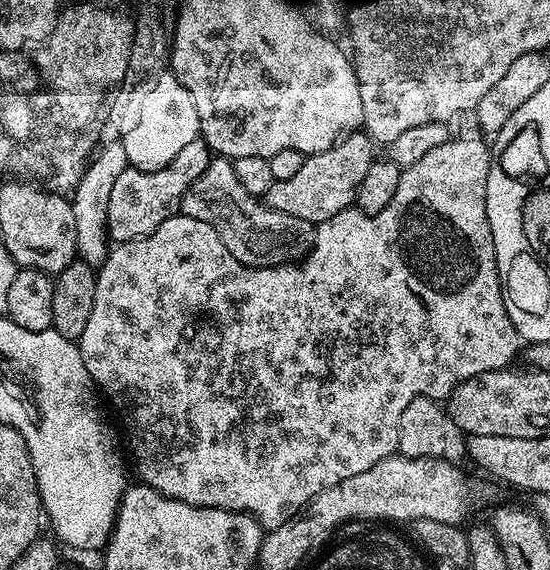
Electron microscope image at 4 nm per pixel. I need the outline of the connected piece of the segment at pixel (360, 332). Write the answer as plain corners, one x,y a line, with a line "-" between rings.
454,136
454,137
451,137
451,139
450,139
450,141
448,141
448,142
445,142
445,143
444,143
444,144
440,144
440,148
432,148
432,152
427,152
427,154
426,154
426,155
425,155
425,156
424,156
424,157
422,157
422,159
420,159
420,160
416,160
416,164
412,164
412,165
411,165
411,166
407,166
407,167
405,167
405,169
403,169
403,170
402,170
402,175
401,175
401,176
400,176
400,184
396,184
396,196
392,196
392,200
388,200
388,205
386,205
386,206
385,206
385,207
384,207
384,208
380,208
380,212
376,212
376,213
375,213
375,214
366,214
366,213
364,213
364,212
363,212
363,211
362,211
362,210
360,210
360,209
357,209
357,208
351,208
351,209
349,209
349,210
341,210
341,211
340,211
340,212
336,212
336,216
332,216
332,217
331,217
331,218
329,218
329,219
328,219
328,220
324,220
324,221
323,221
323,222
319,222
319,223
317,223
317,226
316,226
316,229
315,229
315,230
318,230
318,231
316,231
316,232
315,232
315,234
314,234
314,231
313,231
313,234
312,234
312,242
313,242
313,245
311,245
311,246
310,246
310,247
309,247
309,249
307,249
307,251
306,251
306,253
305,253
305,255
304,255
304,257
303,257
303,258
302,258
302,259
301,259
301,260
295,260
295,261
293,261
293,262
287,262
287,263
286,263
286,265
285,265
285,266
249,266
249,265
248,265
248,264
244,264
244,263
243,263
243,262
241,262
241,261
240,261
240,260
236,260
236,256
232,256
232,252
228,252
228,248
224,248
224,240
220,240
220,236
219,236
219,235
218,235
218,234
217,234
217,232
215,232
215,231
214,231
214,230
213,230
213,228
212,228
212,227
211,227
211,226
209,226
209,225
208,225
208,224
204,224
204,220
196,220
196,219
195,219
195,218
193,218
193,217
192,217
192,216
188,216
188,215
187,215
187,214
183,214
183,213
181,213
181,212
179,212
179,213
177,213
177,214
175,214
175,215
174,215
174,217
173,217
173,218
169,218
169,219
168,219
168,220
164,220
164,224
160,224
160,228
156,228
156,232
152,232
152,233
151,233
151,234
149,234
149,235
148,235
148,236
144,236
144,237
143,237
143,238
137,238
137,240
135,240
135,241
134,241
134,242
124,242
124,243
121,243
121,244
118,244
118,245
115,245
115,246
114,246
114,247
113,247
113,249
111,249
111,250
110,250
110,251
109,251
109,253
107,253
107,256
106,256
106,261
105,261
105,262
103,262
103,263
102,263
102,265
101,265
101,267
100,267
100,269
99,269
99,270
98,270
98,271
97,271
97,278
96,278
96,280
95,280
95,299
94,299
94,301
93,301
93,303
92,303
92,312
91,312
91,313
89,313
89,315
88,315
88,322
87,322
87,324
86,324
86,325
85,325
85,329
84,329
84,332
83,332
83,334
82,334
82,335
80,335
80,337
79,337
79,338
78,338
78,340
77,340
77,343
78,343
78,350
79,350
79,352
80,352
80,353
81,353
81,354
82,354
82,359
83,359
83,360
84,360
84,364
85,364
85,365
86,365
86,367
87,367
87,368
88,368
88,372
89,372
89,373
90,373
90,378
91,378
91,379
92,379
92,381
94,381
94,384
95,384
95,387
97,387
97,389
98,389
98,390
99,390
99,391
101,391
101,393
102,393
102,394
103,394
103,395
105,395
105,394
104,394
104,393
106,393
106,394
107,394
107,396
108,396
108,397
110,397
110,402
111,402
111,404
112,404
112,405
114,405
114,406
115,406
115,408
116,408
116,409
118,409
118,414
119,414
119,416
120,416
120,417
122,417
122,422
123,422
123,424
124,424
124,425
126,425
126,430
127,430
127,432
128,432
128,433
130,433
130,450
131,450
131,452
132,452
132,453
134,453
134,462
135,462
135,464
136,464
136,465
138,465
138,474
139,474
139,476
140,476
140,477
142,477
142,478
139,478
139,479
141,479
141,481
142,481
142,482
143,482
143,483
145,483
145,485
148,485
148,486
151,486
151,487
152,487
152,489
154,489
154,490
159,490
159,491
160,491
160,492
161,492
161,493
162,493
162,494
163,494
163,495
164,495
164,496
168,496
168,497
169,497
169,498
175,498
175,499
176,499
176,500
180,500
180,501
181,501
181,502
187,502
187,503
188,503
188,504
192,504
192,505
193,505
193,506
207,506
207,507
208,507
208,508
220,508
220,509
221,509
221,510
240,510
240,511
242,511
242,513
244,513
244,514
253,514
253,515
254,515
254,517
255,517
255,518
257,518
257,520
258,520
258,522
259,522
259,523
261,523
261,525
262,525
262,526
263,526
263,527
264,527
264,528
265,528
265,529
266,529
266,530
267,530
267,531
272,531
272,530
275,530
275,529
276,529
276,528
280,528
280,527
281,527
281,526
282,526
282,525
284,525
284,523
285,523
285,522
286,522
286,521
288,521
288,520
289,520
289,518
297,518
297,517
298,517
298,515
299,515
299,513
300,513
300,511
301,511
301,510
302,510
302,509
303,509
303,508
305,508
305,507
307,507
307,506
309,506
309,505
310,505
310,503
311,503
311,502
313,502
313,500
314,500
314,498
315,498
315,496
317,496
317,494
319,494
319,493
320,493
320,492
324,492
324,491
325,491
325,490
327,490
327,489
328,489
328,488
332,488
332,487
333,487
333,486
335,486
335,485
336,485
336,484
340,484
340,480
348,480
348,476
357,476
357,474
358,474
358,473
360,473
360,472
368,472
368,468
372,468
372,464
380,464
380,460
384,460
384,459
385,459
385,458
388,458
388,457
390,457
390,455
391,455
391,454
393,454
393,453
395,453
395,451
397,451
397,449
398,449
398,425
399,425
399,424
400,424
400,412
404,412
404,408
408,408
408,404
410,404
410,403
411,403
411,402
412,402
412,400
414,400
414,399
416,399
416,398
432,398
432,399
435,399
435,400
445,400
445,399
447,399
447,398
449,398
449,396
450,396
450,393
451,393
451,392
452,392
452,391
454,391
454,389
455,389
455,388
457,388
457,386
458,386
458,385
460,385
460,383
462,383
462,382
463,382
463,381
464,381
464,380
468,380
468,379
469,379
469,378
471,378
471,377
472,377
472,376
476,376
476,375
477,375
477,374
487,374
487,373
488,373
488,372
492,372
492,371
493,371
493,370
504,370
504,369
507,369
507,367
509,367
509,366
510,366
510,365
511,365
511,363
513,363
513,362
510,362
510,361
512,361
512,360
513,360
513,358
514,358
514,357
516,357
516,356
517,356
517,354
518,354
518,346
519,346
519,347
520,347
520,339
519,339
519,336
518,336
518,333
517,333
517,332
516,332
516,328
515,328
515,327
514,327
514,325
513,325
513,324
512,324
512,320
511,320
511,319
510,319
510,317
509,317
509,316
508,316
508,312
507,312
507,311
506,311
506,301
505,301
505,300
504,300
504,296
503,296
503,295
502,295
502,281
501,281
501,280
500,280
500,276
499,276
499,275
498,275
498,265
497,265
497,264
496,264
496,252
495,252
495,251
494,251
494,241
493,241
493,240
492,240
492,228
491,228
491,227
490,227
490,225
489,225
489,224
488,224
488,212
487,212
487,211
486,211
486,185
487,185
487,184
488,184
488,172
489,172
489,171
490,171
490,152
491,152
491,147
490,147
490,146
489,146
489,145
487,145
487,143
486,143
486,146
485,146
485,144
484,144
484,143
482,143
482,142
481,142
481,140
482,140
482,141
483,141
483,139
482,139
482,138
481,138
481,137
478,137
478,138
458,138
458,136

